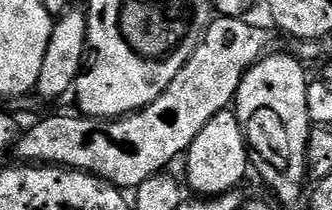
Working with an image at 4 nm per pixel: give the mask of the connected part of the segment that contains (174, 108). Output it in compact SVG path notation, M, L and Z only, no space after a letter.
M215 17L207 28L202 43L198 45L196 52L192 52L188 64L180 68L176 80L168 84L168 88L156 101L143 110L137 110L135 114L109 120L88 118L77 113L54 114L51 118L40 119L30 131L27 129L19 137L16 143L16 151L22 157L19 159L26 164L60 166L67 170L95 174L97 178L103 178L123 192L133 191L150 177L163 173L169 162L174 162L177 158L179 161L185 155L192 140L200 136L200 128L204 128L204 124L208 124L212 116L216 116L221 110L231 109L244 76L271 49L269 32L248 21L245 17Z

